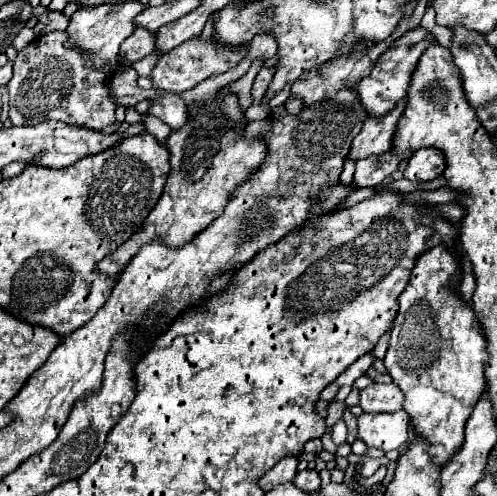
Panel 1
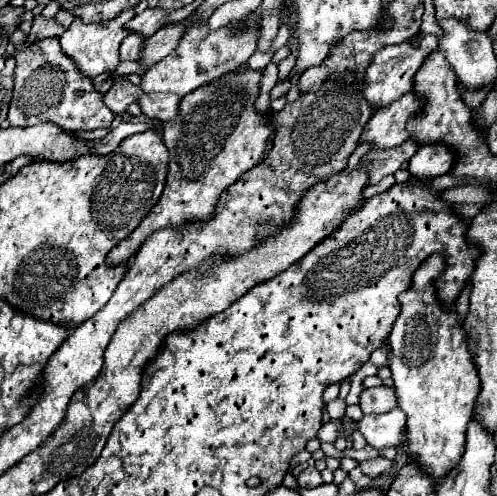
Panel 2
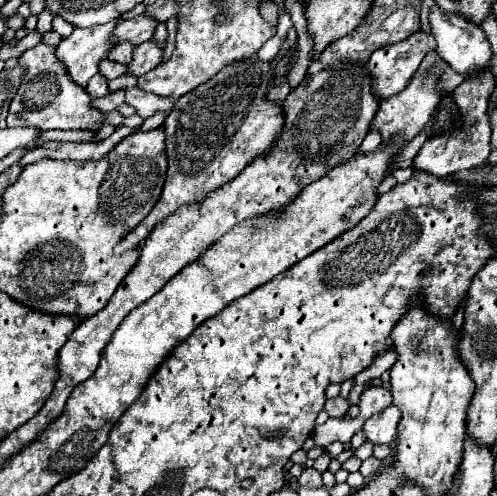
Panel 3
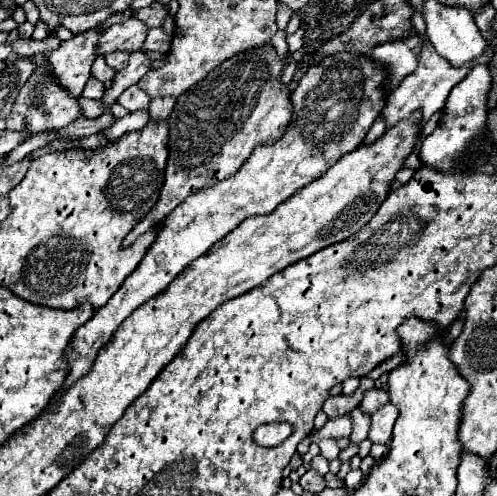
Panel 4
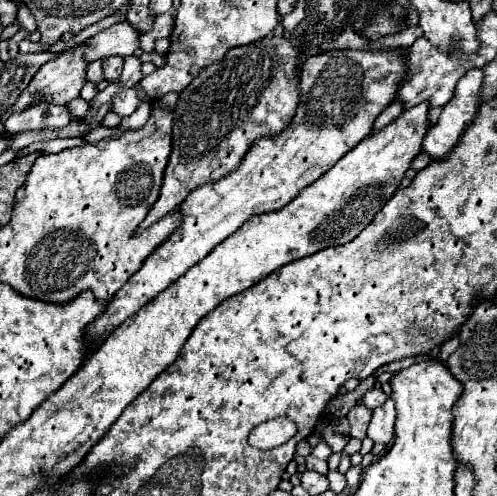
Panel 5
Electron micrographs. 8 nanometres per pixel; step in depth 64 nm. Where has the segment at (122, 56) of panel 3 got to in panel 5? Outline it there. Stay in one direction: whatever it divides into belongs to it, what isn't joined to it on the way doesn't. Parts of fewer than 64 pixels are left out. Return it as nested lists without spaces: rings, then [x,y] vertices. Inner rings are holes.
[[[112,56],[112,58],[102,62],[102,70],[104,70],[104,80],[106,82],[120,82],[122,62],[124,62],[122,56]]]

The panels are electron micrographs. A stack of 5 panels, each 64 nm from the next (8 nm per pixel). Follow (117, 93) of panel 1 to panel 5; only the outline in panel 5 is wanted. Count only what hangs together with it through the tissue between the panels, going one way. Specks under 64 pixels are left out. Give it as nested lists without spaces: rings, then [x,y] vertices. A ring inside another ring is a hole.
[[[76,98],[76,100],[68,102],[68,104],[66,104],[66,108],[68,108],[68,112],[70,112],[74,118],[84,118],[84,116],[88,114],[90,104],[88,104],[86,100],[82,100],[82,98]]]

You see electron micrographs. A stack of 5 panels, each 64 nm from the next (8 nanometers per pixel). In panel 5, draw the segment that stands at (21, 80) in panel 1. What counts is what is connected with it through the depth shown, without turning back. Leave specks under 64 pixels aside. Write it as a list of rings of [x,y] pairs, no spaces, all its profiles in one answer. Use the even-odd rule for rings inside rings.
[[[38,104],[36,108],[28,108],[24,114],[14,114],[4,124],[8,132],[26,132],[26,130],[42,130],[42,128],[64,128],[72,120],[66,106],[56,104]]]

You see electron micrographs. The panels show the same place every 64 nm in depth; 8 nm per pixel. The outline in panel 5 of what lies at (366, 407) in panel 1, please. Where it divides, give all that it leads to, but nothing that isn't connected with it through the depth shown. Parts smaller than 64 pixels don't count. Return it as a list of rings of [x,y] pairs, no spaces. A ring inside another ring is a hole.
[[[372,388],[372,390],[368,390],[366,394],[364,394],[364,398],[362,398],[362,404],[364,406],[368,406],[370,410],[374,410],[374,408],[378,408],[378,406],[382,406],[384,402],[386,402],[386,394],[384,394],[384,390],[380,390],[380,388]]]

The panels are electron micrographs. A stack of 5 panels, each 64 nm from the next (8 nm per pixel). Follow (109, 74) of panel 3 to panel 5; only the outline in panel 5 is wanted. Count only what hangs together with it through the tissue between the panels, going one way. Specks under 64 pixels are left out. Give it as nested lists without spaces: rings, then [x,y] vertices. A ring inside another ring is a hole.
[[[96,60],[86,68],[86,82],[92,82],[92,84],[102,82],[102,60]]]

